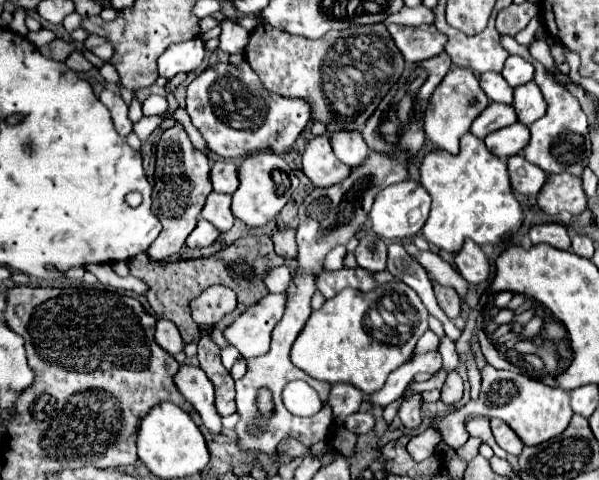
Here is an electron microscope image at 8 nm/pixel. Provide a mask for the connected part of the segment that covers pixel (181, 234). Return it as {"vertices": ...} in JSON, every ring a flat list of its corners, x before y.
{"vertices":[[175,123,171,129,163,131,157,143,157,165,155,165,155,187,153,187,153,213,159,217,163,231,149,247,151,259,163,261,171,255,177,255,179,249,185,245,187,235,197,225,207,195,213,191,209,181,209,169,211,169,209,159,193,147,181,123]]}

